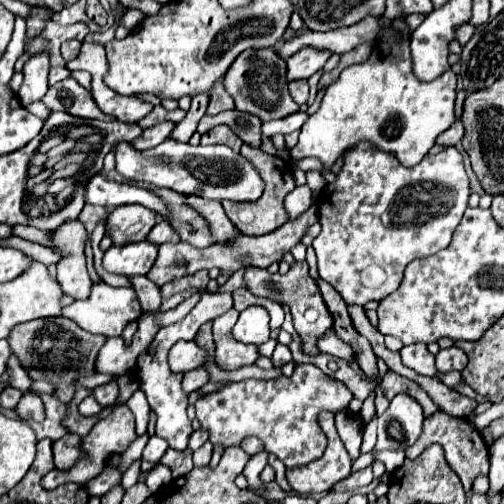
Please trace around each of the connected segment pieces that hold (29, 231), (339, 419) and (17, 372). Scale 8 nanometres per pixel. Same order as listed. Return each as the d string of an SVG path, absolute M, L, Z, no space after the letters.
M16 225L12 227L13 234L25 240L52 248L51 231L43 231L32 226Z
M339 411L335 413L335 425L341 441L345 443L347 453L351 455L351 459L357 459L361 455L361 435L363 435L361 419L351 411Z
M11 355L9 361L7 362L7 368L11 369L11 379L9 380L9 386L15 387L21 390L24 394L29 391L29 388L33 380L27 375L27 372L15 355Z

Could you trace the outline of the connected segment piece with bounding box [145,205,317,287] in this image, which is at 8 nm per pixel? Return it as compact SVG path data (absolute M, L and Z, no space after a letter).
M313 205L307 213L303 213L297 221L287 221L285 225L281 225L279 229L267 233L267 235L261 235L261 237L247 237L247 235L241 235L239 239L235 239L231 245L221 245L221 243L215 243L211 247L205 247L205 249L195 249L191 247L189 243L163 243L159 247L159 255L151 267L151 271L145 275L147 279L151 279L157 287L161 287L163 283L169 283L171 279L181 279L185 275L191 275L195 271L201 271L201 269L213 269L213 267L219 267L223 271L231 271L235 273L237 269L245 267L245 265L255 265L255 267L269 267L271 263L275 261L283 261L283 255L289 253L297 243L301 243L305 231L317 221L317 207Z

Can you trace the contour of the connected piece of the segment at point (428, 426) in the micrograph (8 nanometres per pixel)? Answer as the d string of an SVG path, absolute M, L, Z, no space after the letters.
M437 411L435 415L427 417L425 419L425 425L423 425L423 433L421 437L411 445L407 447L407 459L415 459L421 455L421 451L425 447L429 447L431 443L439 443L443 445L445 449L445 457L447 457L447 463L451 465L451 469L461 477L461 483L465 487L465 491L473 491L473 481L481 475L489 475L489 445L485 443L483 435L469 423L469 419L463 419L463 417L453 417L453 415L447 415L445 411Z

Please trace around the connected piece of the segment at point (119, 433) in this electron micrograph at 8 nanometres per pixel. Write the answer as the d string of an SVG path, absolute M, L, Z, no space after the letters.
M119 405L113 409L113 413L105 419L101 419L93 429L91 433L81 441L87 457L83 457L77 465L73 465L71 469L67 471L59 471L59 469L53 469L51 473L47 473L43 477L43 487L45 489L55 489L63 483L79 483L79 485L85 485L87 481L91 481L93 477L97 477L103 469L103 465L107 463L107 459L113 455L113 453L123 453L133 441L137 439L137 433L135 433L135 419L133 419L133 413L129 411L127 405Z

